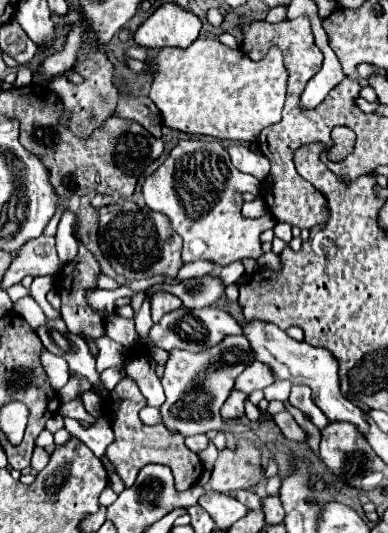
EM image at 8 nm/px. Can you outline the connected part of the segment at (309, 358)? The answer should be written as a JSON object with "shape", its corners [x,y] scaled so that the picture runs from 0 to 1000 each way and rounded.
{"shape":[[[670,600],[660,604],[634,604],[629,608],[629,627],[644,638],[649,657],[660,660],[660,672],[686,683],[701,702],[722,713],[742,713],[753,720],[789,720],[804,728],[804,754],[845,780],[851,792],[902,792],[918,799],[918,807],[948,822],[948,807],[954,795],[943,788],[943,777],[912,762],[897,747],[881,743],[876,735],[876,713],[871,713],[871,683],[866,672],[835,657],[835,653],[809,653],[789,642],[763,642],[753,634],[737,630],[737,623],[727,623],[716,612],[701,608],[680,608]]]}

